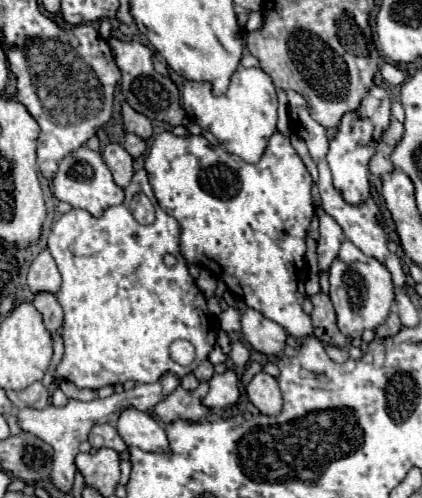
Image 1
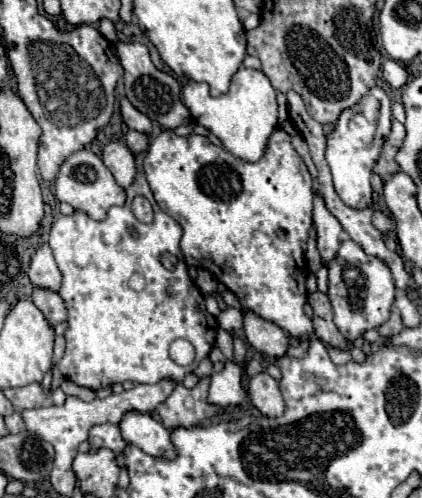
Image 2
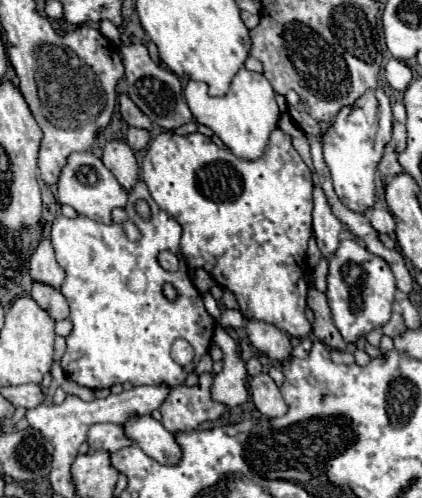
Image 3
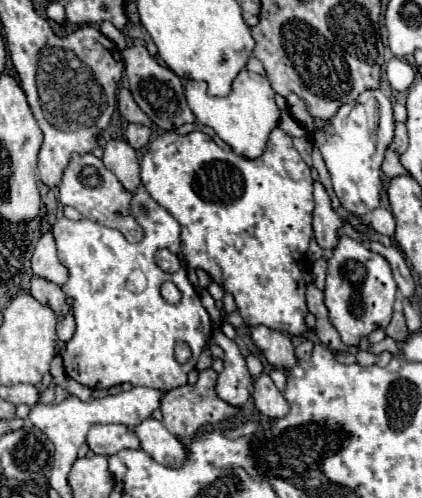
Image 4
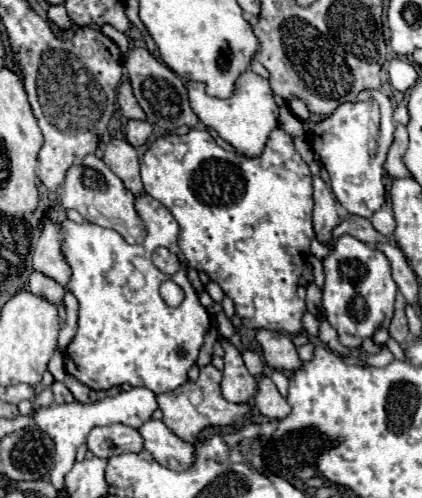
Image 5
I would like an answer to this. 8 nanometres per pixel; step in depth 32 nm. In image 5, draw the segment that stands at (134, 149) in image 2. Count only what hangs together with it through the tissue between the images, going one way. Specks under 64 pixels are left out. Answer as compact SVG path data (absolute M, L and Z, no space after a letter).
M130 120L128 126L126 126L126 140L138 148L138 146L144 146L148 142L152 134L152 126L148 122L138 122L138 120Z

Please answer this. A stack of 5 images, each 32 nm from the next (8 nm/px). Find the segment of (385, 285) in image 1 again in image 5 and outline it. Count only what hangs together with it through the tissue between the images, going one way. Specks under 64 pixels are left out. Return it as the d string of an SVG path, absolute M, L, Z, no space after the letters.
M344 234L336 240L332 252L324 258L324 274L324 312L328 322L336 328L344 346L358 348L364 338L372 336L378 328L386 328L390 324L398 288L392 280L388 258L382 252Z

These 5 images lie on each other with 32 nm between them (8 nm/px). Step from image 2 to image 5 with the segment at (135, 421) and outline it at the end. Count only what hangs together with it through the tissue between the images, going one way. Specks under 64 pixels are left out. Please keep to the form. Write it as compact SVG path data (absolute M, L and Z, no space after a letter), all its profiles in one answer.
M150 418L138 428L144 450L148 450L156 462L166 468L184 468L188 460L192 460L192 444L180 440L176 434L168 432L166 424Z

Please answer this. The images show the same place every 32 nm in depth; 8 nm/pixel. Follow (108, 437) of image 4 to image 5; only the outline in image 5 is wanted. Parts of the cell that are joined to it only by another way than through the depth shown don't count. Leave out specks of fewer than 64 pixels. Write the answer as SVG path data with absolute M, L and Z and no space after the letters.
M124 424L94 426L86 440L87 447L94 456L110 458L120 452L140 452L142 440L138 430Z

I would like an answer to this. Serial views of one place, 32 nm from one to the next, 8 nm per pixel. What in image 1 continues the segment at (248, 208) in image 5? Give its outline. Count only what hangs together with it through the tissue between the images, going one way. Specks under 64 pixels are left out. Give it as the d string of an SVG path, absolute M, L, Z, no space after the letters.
M162 132L154 138L152 146L150 146L150 152L148 152L148 158L146 158L146 164L144 168L148 170L148 176L150 176L150 184L154 188L154 194L156 194L156 200L158 204L164 208L164 212L168 212L170 216L174 216L180 224L180 250L186 258L188 264L198 264L206 270L210 270L218 280L226 282L230 292L244 304L248 304L250 308L256 308L258 312L264 312L264 316L268 316L270 320L276 320L288 334L292 334L294 338L308 338L312 336L312 322L310 322L310 316L302 310L302 302L304 302L304 270L296 266L298 260L304 260L304 252L306 252L306 232L310 228L310 220L312 220L312 214L314 214L314 206L312 206L312 196L310 196L310 190L312 190L312 176L310 172L306 170L304 162L300 160L300 156L296 154L296 150L292 148L290 140L286 136L282 136L280 132L274 132L270 136L270 142L268 142L268 148L262 156L262 160L258 164L248 164L232 154L228 154L224 148L220 146L212 146L204 136L174 136L172 132Z

